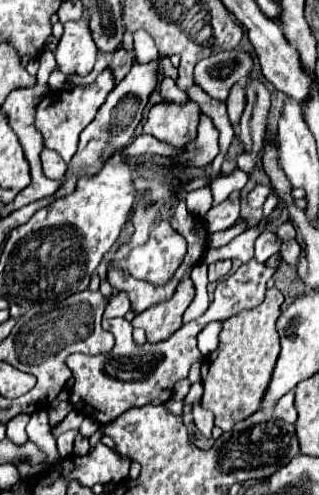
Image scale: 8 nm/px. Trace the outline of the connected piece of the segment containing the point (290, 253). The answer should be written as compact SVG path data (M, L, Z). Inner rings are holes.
M296 239L284 241L284 243L282 243L282 247L280 247L280 257L282 257L288 265L296 267L296 265L300 263L300 257L302 257L302 247L298 245L298 241L296 241Z

